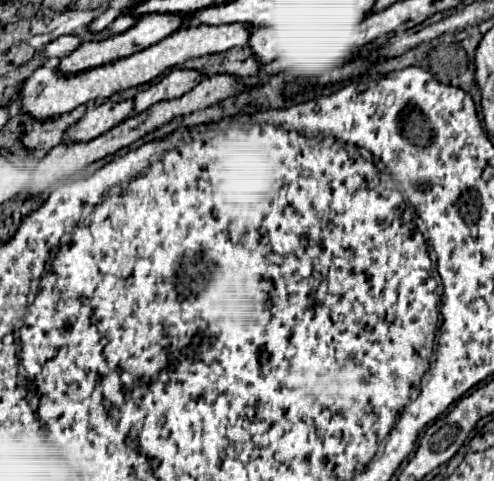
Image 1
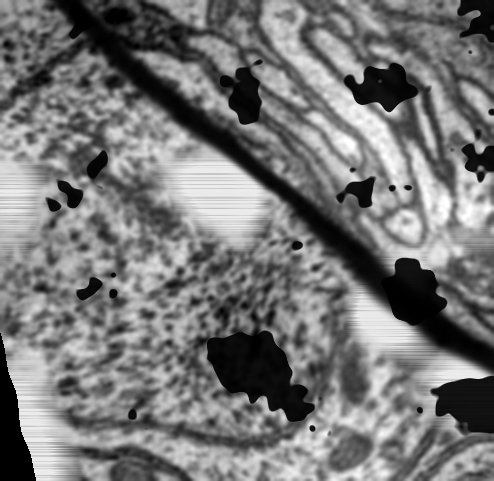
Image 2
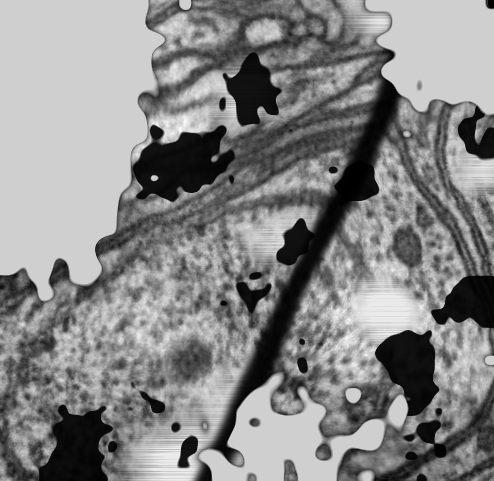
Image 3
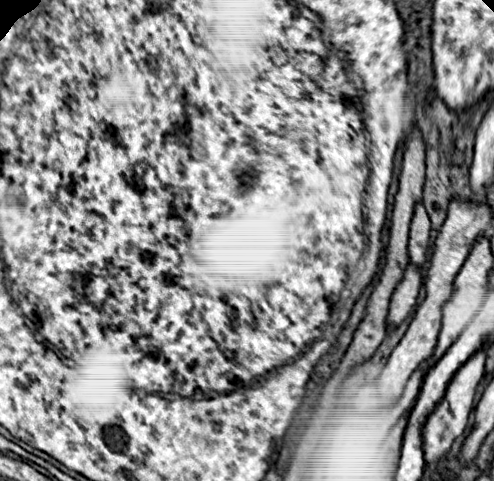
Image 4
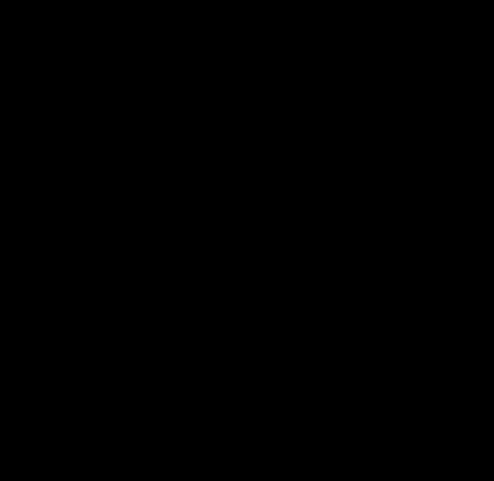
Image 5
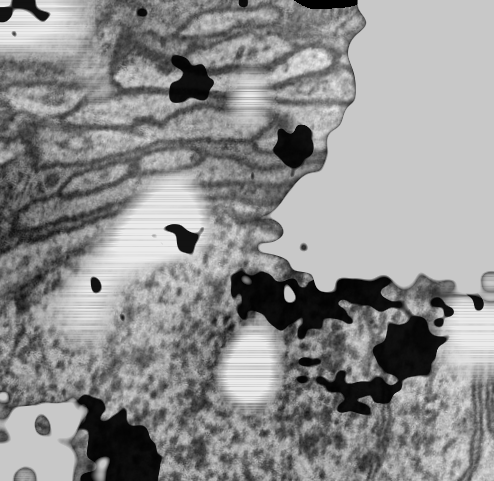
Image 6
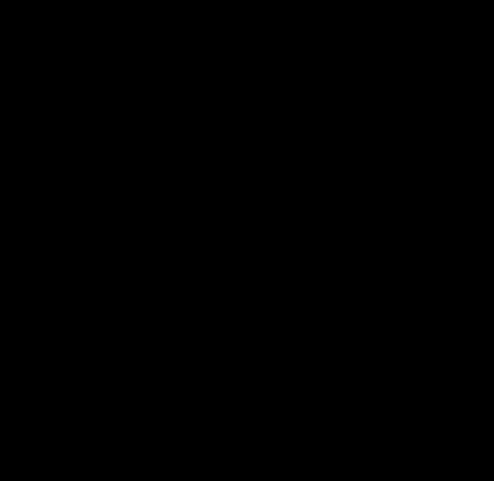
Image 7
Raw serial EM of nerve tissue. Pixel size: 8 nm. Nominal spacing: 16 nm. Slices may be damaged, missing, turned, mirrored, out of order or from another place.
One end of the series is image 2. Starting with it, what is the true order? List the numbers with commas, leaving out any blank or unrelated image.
2, 1, 3, 4, 6

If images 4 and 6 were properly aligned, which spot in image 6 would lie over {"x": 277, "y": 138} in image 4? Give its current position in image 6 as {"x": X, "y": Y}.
{"x": 94, "y": 349}

